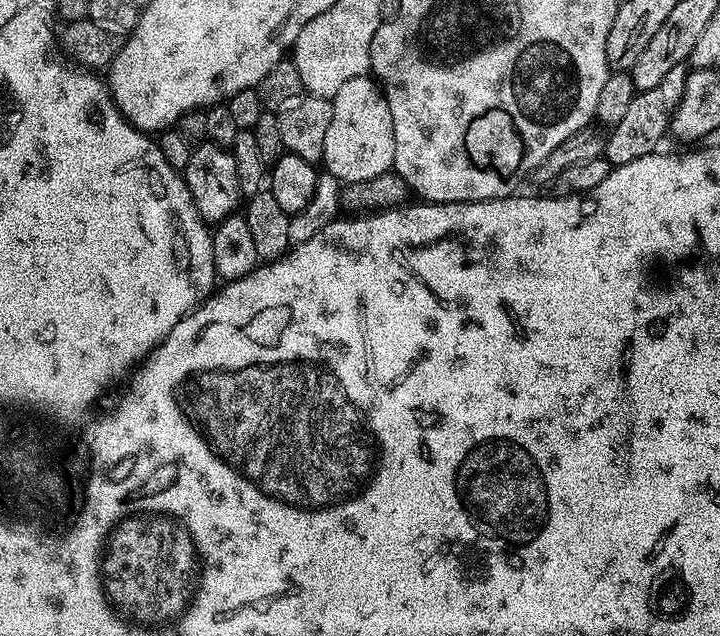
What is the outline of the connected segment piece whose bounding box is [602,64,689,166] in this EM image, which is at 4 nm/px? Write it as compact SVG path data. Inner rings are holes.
M684 64L674 66L674 70L669 70L654 86L654 90L637 92L634 102L630 102L624 117L618 121L618 126L614 126L607 133L604 140L604 151L602 153L605 160L610 161L614 166L634 162L643 156L653 155L660 144L663 136L667 137L670 132L670 121L682 96L682 90L686 86L686 78L689 69Z

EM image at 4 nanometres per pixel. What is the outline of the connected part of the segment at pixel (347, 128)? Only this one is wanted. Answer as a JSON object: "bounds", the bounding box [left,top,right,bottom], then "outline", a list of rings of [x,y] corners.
{"bounds":[322,75,394,184],"outline":[[[371,75],[350,78],[350,82],[345,82],[331,101],[330,127],[326,130],[326,146],[322,161],[326,171],[344,184],[366,182],[370,178],[378,178],[378,174],[393,171],[394,122],[390,118],[390,106],[384,97],[384,89],[379,83]]]}

